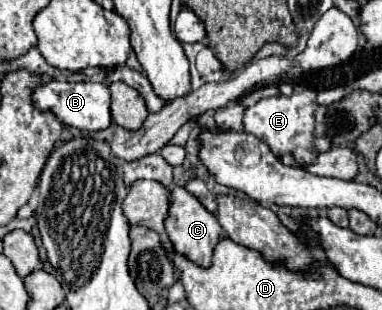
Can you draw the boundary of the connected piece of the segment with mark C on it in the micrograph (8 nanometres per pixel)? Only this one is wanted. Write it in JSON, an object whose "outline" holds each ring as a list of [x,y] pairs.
{"outline":[[[173,186],[169,190],[169,214],[165,220],[165,232],[173,244],[173,248],[187,256],[189,260],[193,260],[199,266],[209,266],[211,264],[211,256],[213,256],[213,248],[215,244],[223,238],[221,234],[221,224],[217,220],[215,214],[211,214],[193,194],[189,194],[185,188],[181,186]]]}

